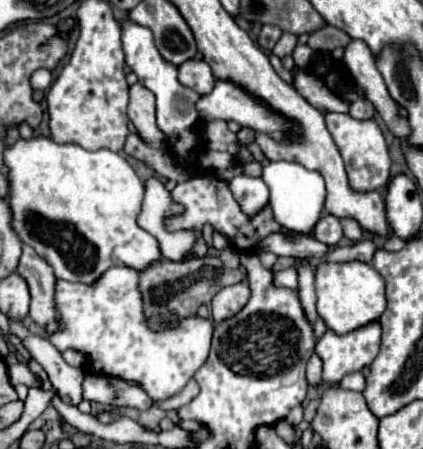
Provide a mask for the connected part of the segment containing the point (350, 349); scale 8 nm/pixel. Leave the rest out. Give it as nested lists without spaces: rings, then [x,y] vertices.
[[[368,324],[348,334],[326,334],[316,342],[316,354],[324,362],[322,380],[338,384],[346,374],[360,372],[372,364],[380,348],[380,324]]]

